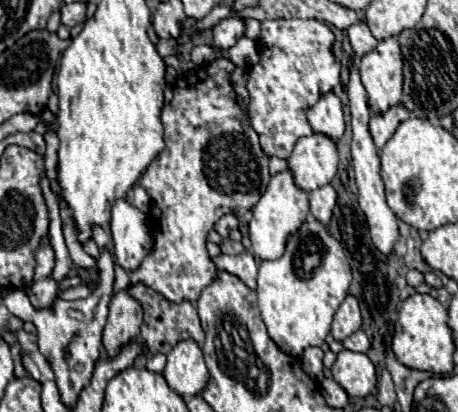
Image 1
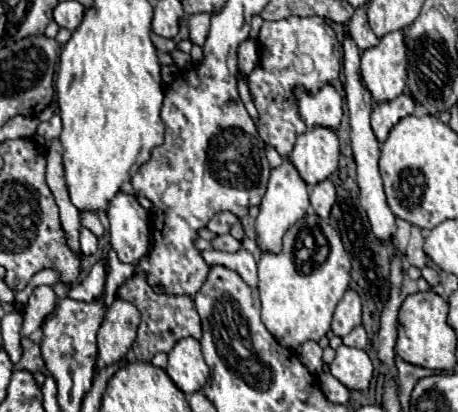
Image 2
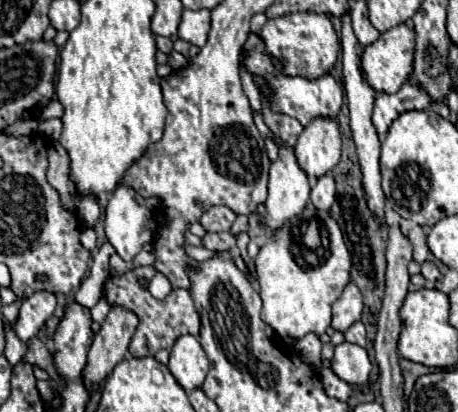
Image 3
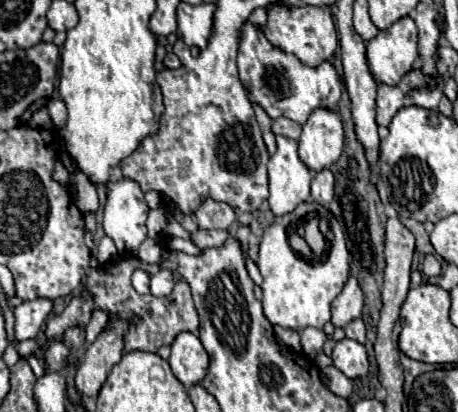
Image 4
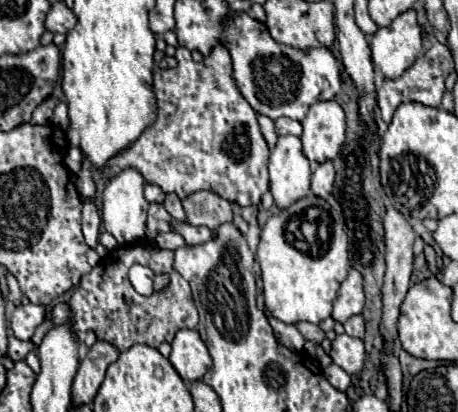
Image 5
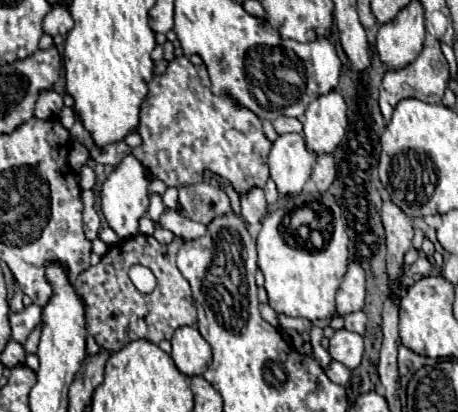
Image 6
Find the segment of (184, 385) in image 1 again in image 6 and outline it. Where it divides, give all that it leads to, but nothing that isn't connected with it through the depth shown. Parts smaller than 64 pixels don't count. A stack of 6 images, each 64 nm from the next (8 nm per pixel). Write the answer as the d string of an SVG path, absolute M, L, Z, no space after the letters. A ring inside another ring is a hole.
M182 326L172 336L172 360L176 362L178 370L186 376L200 376L210 360L210 344L202 338L196 326Z

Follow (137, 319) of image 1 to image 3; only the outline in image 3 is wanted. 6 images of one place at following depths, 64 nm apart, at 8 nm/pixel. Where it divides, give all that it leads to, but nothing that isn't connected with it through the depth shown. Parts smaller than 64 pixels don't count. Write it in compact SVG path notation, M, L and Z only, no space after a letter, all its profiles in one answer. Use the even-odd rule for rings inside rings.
M112 308L100 332L94 336L88 350L82 382L88 392L96 392L102 382L112 374L112 368L124 360L128 344L134 336L138 318L134 312L124 308Z

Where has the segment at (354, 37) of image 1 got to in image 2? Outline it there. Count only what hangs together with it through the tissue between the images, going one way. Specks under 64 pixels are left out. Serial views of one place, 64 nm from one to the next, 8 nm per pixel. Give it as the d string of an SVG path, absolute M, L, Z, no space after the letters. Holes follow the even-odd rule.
M358 6L354 10L354 16L352 20L348 22L348 32L350 36L354 38L354 42L358 44L360 50L368 50L372 46L378 44L378 36L372 32L372 28L368 26L368 20L366 20L366 8L364 6Z

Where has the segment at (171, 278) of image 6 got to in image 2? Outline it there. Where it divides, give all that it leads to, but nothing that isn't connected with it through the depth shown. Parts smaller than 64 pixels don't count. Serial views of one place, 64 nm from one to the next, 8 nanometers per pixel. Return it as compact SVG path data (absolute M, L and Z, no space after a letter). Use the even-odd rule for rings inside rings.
M134 274L130 280L126 280L118 290L116 290L116 298L122 298L130 304L134 304L140 310L140 328L138 328L138 336L134 340L134 356L140 362L150 362L154 354L158 352L170 352L172 346L186 338L192 336L196 340L200 340L202 336L202 328L200 328L200 316L194 308L194 302L190 296L168 296L168 294L156 294L152 290L152 286L146 282L146 274Z

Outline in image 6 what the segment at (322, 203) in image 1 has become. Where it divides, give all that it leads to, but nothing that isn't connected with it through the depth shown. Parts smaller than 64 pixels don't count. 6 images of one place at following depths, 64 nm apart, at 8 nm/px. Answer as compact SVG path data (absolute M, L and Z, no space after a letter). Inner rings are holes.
M322 154L316 158L314 170L312 170L312 180L316 182L318 192L326 192L328 186L332 184L336 176L336 166L334 166L334 156L332 154Z

